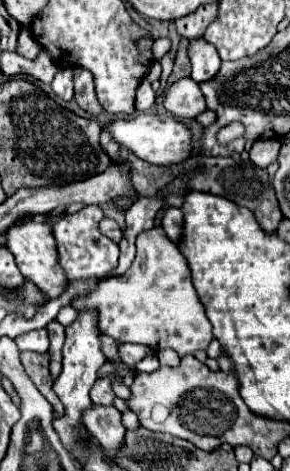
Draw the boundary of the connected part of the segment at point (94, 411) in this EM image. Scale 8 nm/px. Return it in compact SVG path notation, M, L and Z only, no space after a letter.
M95 405L83 415L87 431L99 441L99 445L109 455L117 455L125 445L125 427L121 423L121 413L115 407Z

